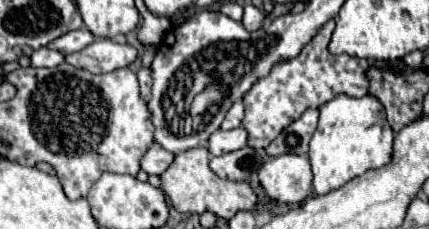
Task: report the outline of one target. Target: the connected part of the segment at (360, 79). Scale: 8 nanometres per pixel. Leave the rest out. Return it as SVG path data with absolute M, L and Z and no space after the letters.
M328 20L322 30L302 48L302 52L292 58L290 62L280 62L274 70L260 78L244 98L246 116L242 126L250 134L252 148L268 148L268 144L286 128L306 108L320 108L322 104L330 102L332 98L346 94L352 98L362 98L368 94L368 60L350 58L350 56L334 56L328 52L328 44L332 40L332 32L336 28L334 20Z

